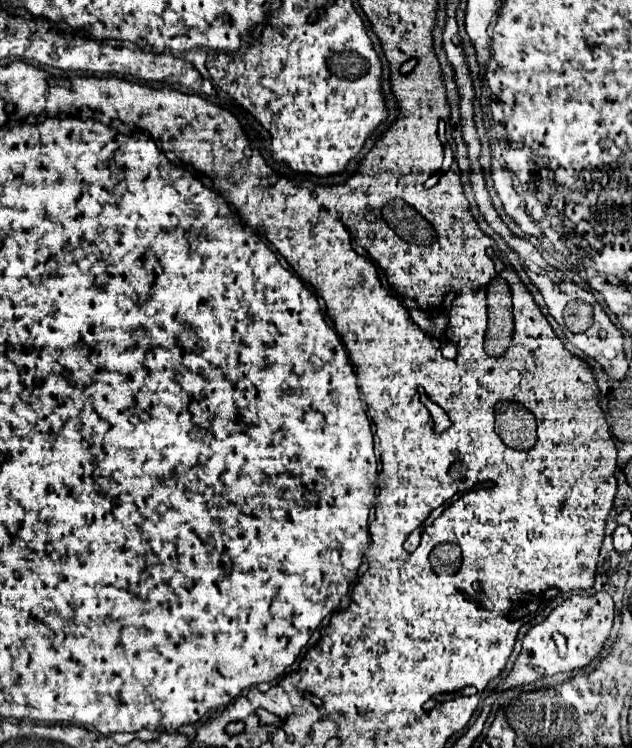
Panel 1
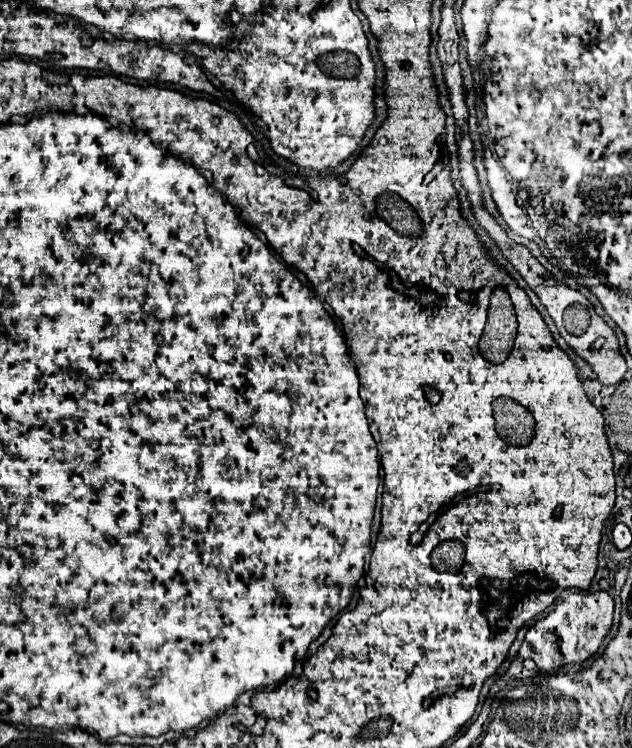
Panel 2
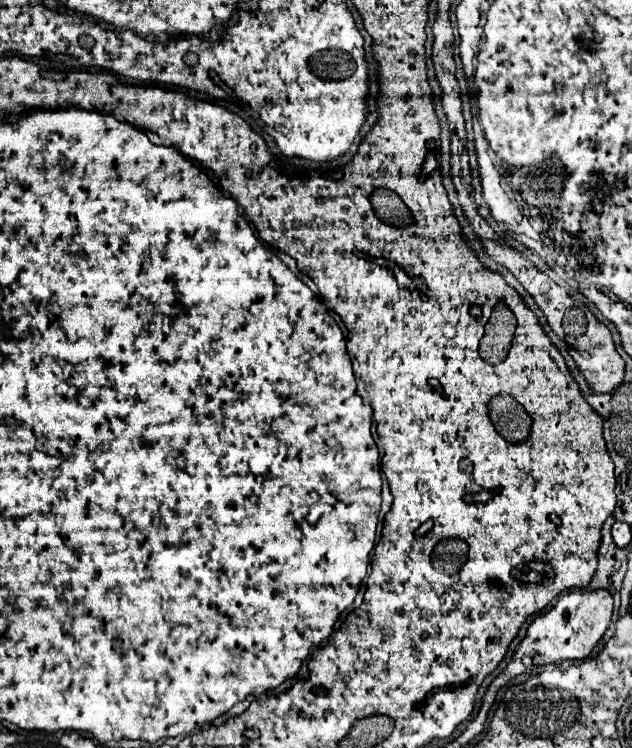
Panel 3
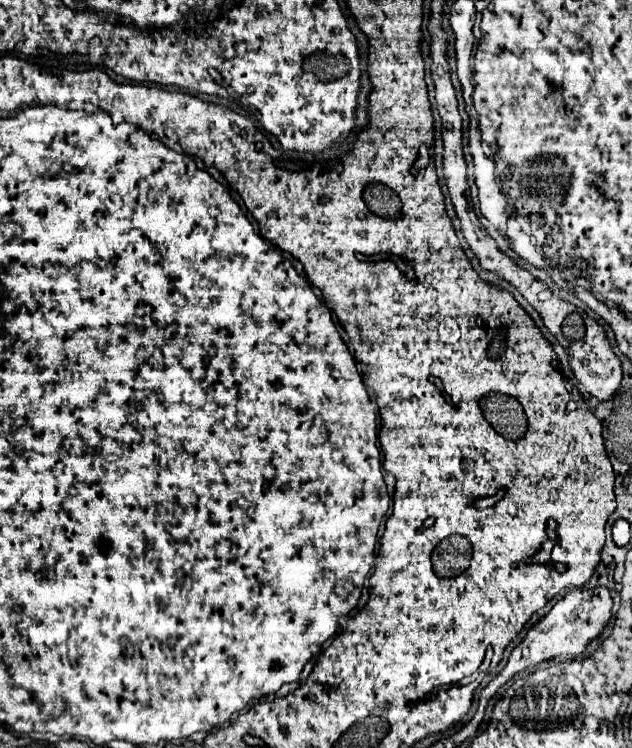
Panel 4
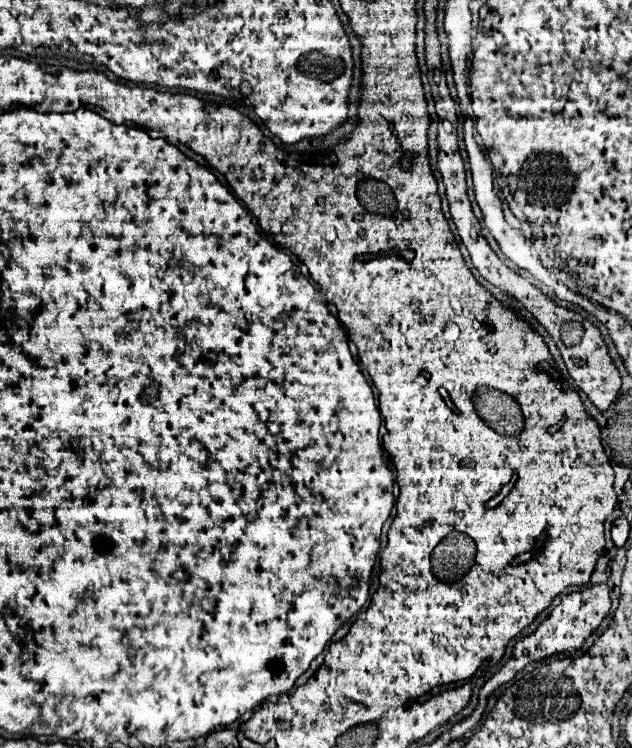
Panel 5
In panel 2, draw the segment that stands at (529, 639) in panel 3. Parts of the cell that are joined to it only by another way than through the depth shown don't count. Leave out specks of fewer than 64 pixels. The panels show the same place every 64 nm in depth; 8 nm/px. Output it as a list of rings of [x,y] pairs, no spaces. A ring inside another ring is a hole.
[[[604,590],[594,594],[568,594],[550,614],[532,624],[518,650],[518,656],[510,664],[504,678],[526,680],[534,678],[536,674],[560,668],[564,664],[582,664],[600,648],[604,636],[612,626],[612,612],[614,600]]]

